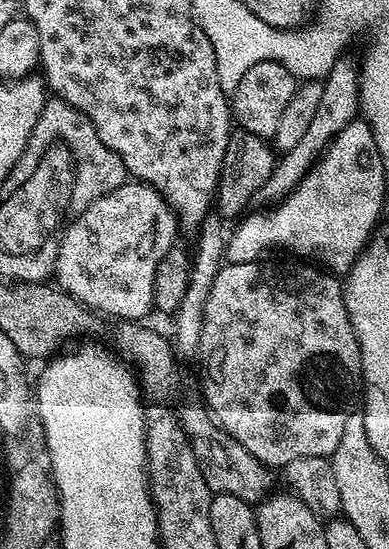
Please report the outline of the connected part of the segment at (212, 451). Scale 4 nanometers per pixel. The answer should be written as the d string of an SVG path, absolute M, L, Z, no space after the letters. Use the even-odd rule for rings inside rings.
M201 402L190 403L180 411L180 422L194 445L194 455L211 493L240 497L240 501L257 505L275 490L275 472L256 457L252 457L252 453L248 453L248 449L244 449L240 441L236 441L226 430L219 427Z

